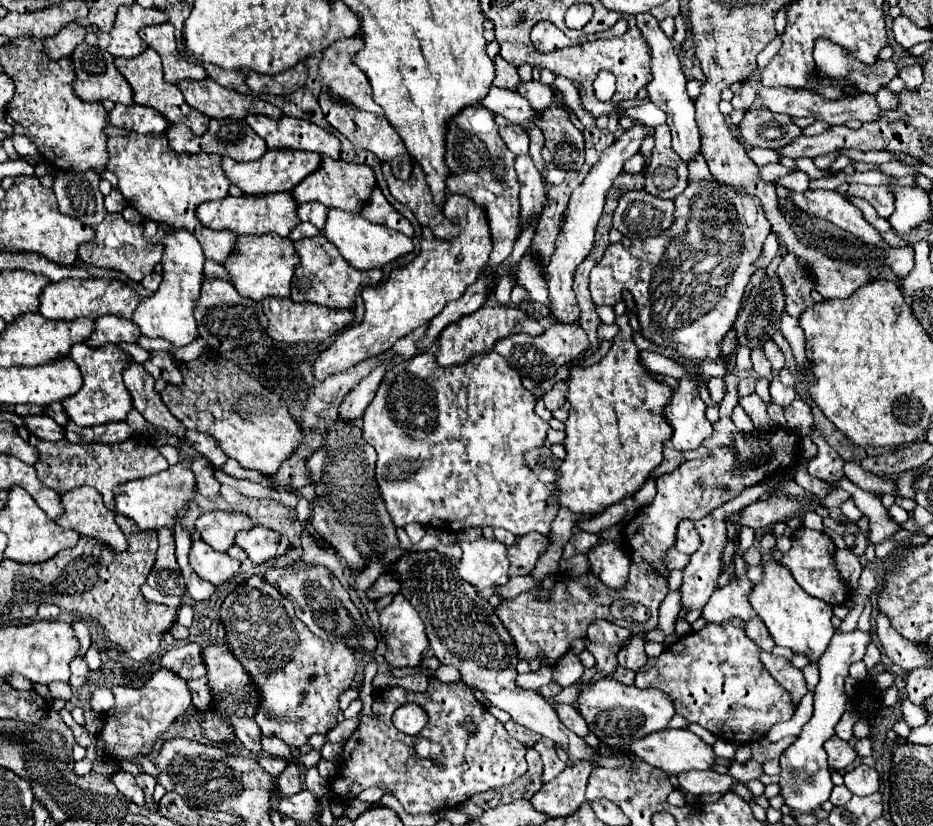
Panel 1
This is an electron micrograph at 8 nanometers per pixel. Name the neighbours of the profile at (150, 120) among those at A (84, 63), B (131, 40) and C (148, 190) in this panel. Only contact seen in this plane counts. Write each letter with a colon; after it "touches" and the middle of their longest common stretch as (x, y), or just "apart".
A: touches (124, 104)
B: apart
C: touches (147, 133)

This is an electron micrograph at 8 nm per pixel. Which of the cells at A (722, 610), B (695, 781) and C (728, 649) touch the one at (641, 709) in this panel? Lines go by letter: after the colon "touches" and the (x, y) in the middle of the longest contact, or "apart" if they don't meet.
A: apart
B: apart
C: touches (662, 691)

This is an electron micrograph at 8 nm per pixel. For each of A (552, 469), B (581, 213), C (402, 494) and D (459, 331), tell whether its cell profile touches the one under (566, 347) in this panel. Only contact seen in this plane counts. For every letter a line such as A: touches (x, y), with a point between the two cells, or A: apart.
A: apart
B: touches (567, 323)
C: touches (508, 362)
D: touches (517, 333)

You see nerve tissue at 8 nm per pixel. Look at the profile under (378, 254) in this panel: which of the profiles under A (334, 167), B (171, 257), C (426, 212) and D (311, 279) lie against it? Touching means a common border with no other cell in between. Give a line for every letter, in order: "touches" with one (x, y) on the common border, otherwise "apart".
A: touches (344, 210)
B: apart
C: apart
D: touches (345, 259)

